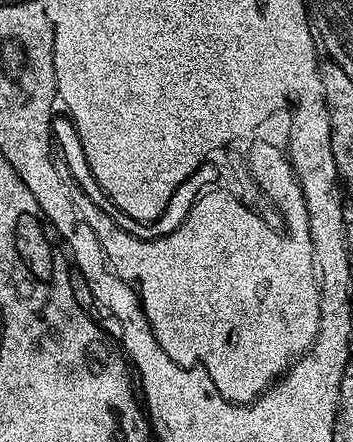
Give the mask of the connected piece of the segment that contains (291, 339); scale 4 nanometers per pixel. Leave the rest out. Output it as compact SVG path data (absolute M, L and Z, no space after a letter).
M56 154L53 155L52 161L54 170L58 170L58 178L62 178L62 186L66 186L66 198L70 198L70 202L74 202L78 214L82 214L82 218L86 218L86 223L90 225L90 230L94 230L94 235L102 246L104 256L108 259L109 268L116 273L118 278L127 280L136 289L136 294L140 298L140 308L150 322L150 330L154 330L154 338L158 342L158 346L162 346L162 350L166 350L169 358L184 368L195 368L199 365L208 373L208 378L214 382L216 395L226 398L231 404L251 404L253 400L263 396L273 384L283 377L287 366L293 361L294 355L300 352L300 349L304 348L312 338L312 333L316 328L316 315L320 308L318 260L312 251L312 239L310 238L312 231L310 208L302 208L302 216L296 216L290 220L294 226L292 236L274 236L270 230L266 230L266 226L262 226L260 220L256 220L244 212L242 209L243 195L235 194L231 200L199 200L194 202L190 214L186 214L186 218L173 232L153 240L143 240L122 230L122 226L118 226L114 222L114 218L110 218L107 210L94 206L94 202L90 202L90 198L84 193L82 186L78 186L78 182L74 182L74 174L70 174L70 166L66 166L66 158Z

